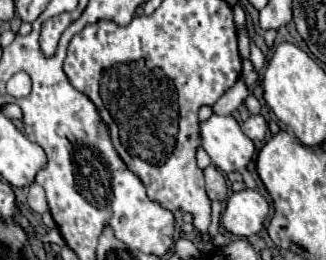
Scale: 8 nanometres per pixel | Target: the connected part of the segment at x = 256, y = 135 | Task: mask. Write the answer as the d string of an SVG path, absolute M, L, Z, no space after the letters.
M251 115L243 125L241 125L243 133L251 139L251 141L263 141L265 133L267 133L267 123L261 115Z

